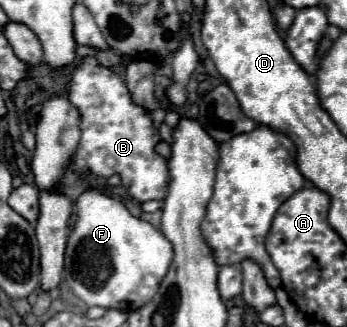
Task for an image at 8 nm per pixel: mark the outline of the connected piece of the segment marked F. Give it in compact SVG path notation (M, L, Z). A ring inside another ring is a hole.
M89 189L83 195L79 195L77 217L79 217L77 225L69 233L65 251L63 279L67 281L69 289L89 307L99 305L105 309L121 309L121 311L135 311L149 299L153 299L169 269L169 263L173 261L173 247L161 235L161 231L157 231L151 223L133 217L121 201L107 197L95 189Z

